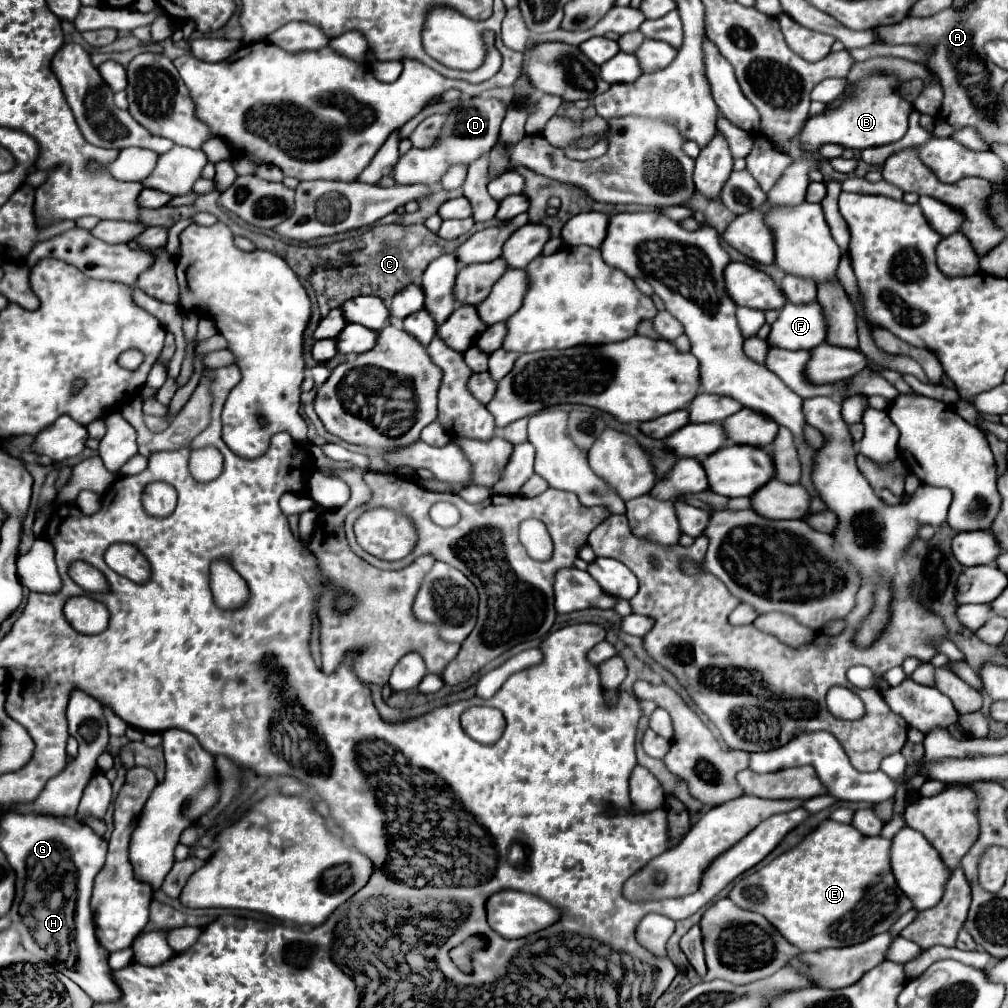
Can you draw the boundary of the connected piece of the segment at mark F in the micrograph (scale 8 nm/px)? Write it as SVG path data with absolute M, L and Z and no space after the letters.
M786 304L780 310L778 320L766 338L768 346L778 346L784 350L812 350L826 338L826 324L820 304L796 306Z

